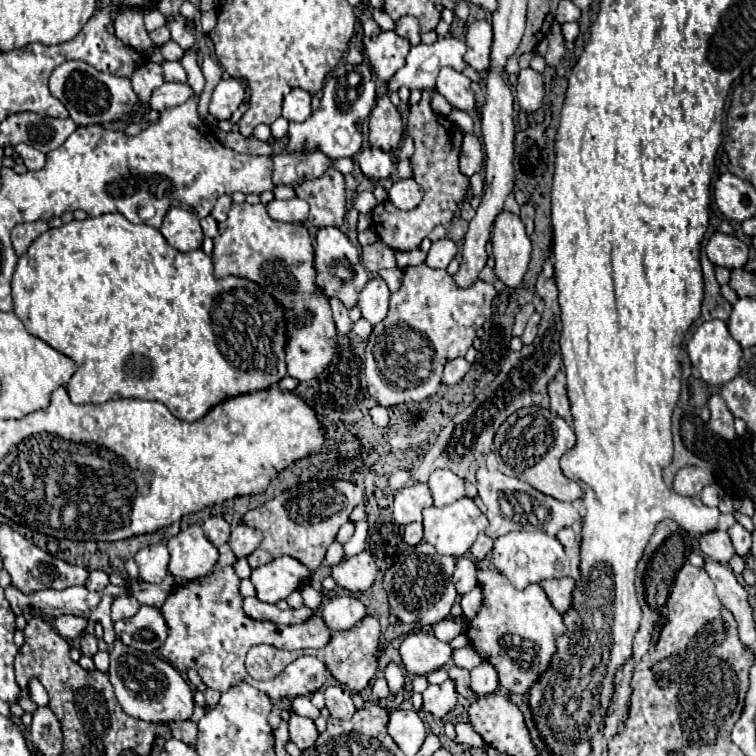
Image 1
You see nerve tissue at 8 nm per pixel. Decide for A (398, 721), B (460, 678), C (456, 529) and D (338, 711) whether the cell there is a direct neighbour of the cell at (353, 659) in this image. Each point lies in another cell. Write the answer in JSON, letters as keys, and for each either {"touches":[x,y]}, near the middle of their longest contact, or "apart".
{"A":"apart","B":"apart","C":"apart","D":{"touches":[347,688]}}

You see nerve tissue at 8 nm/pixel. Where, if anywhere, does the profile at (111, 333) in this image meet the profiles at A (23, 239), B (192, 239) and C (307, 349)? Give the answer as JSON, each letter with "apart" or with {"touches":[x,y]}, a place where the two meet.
{"A":{"touches":[33,240]},"B":{"touches":[175,247]},"C":{"touches":[269,295]}}

